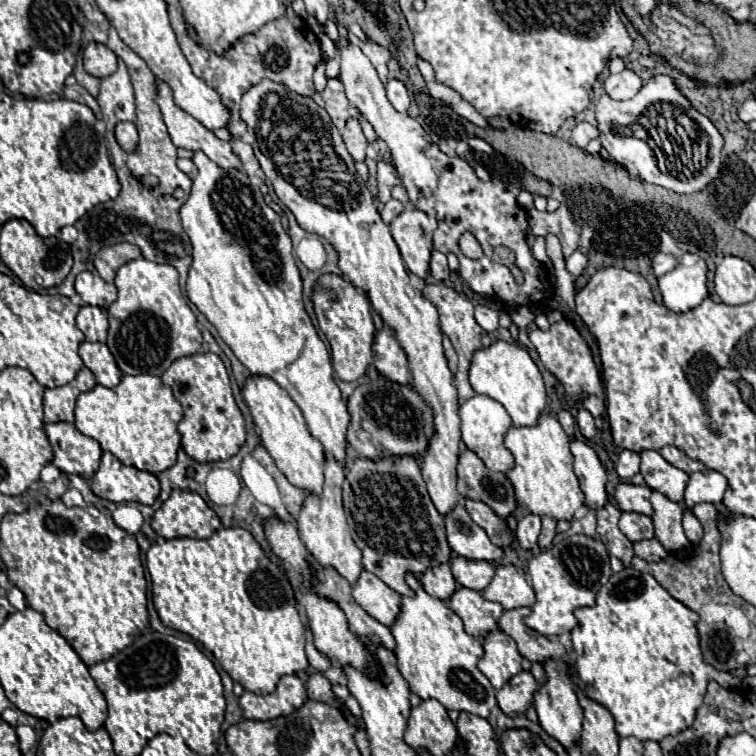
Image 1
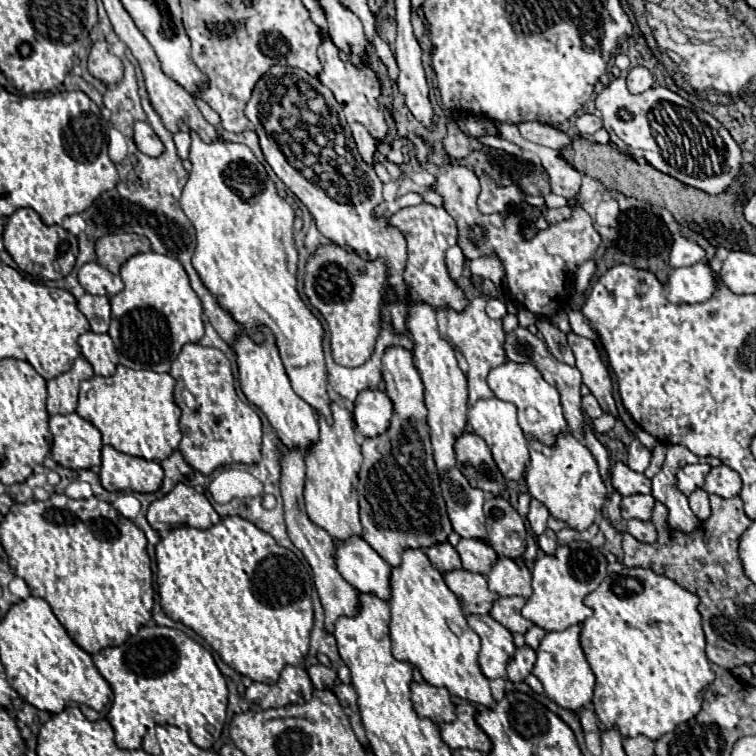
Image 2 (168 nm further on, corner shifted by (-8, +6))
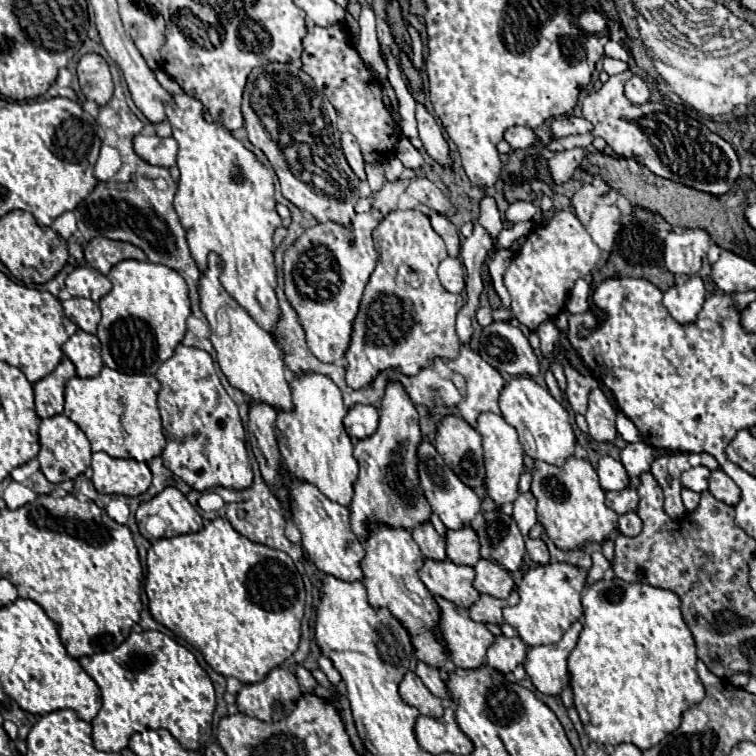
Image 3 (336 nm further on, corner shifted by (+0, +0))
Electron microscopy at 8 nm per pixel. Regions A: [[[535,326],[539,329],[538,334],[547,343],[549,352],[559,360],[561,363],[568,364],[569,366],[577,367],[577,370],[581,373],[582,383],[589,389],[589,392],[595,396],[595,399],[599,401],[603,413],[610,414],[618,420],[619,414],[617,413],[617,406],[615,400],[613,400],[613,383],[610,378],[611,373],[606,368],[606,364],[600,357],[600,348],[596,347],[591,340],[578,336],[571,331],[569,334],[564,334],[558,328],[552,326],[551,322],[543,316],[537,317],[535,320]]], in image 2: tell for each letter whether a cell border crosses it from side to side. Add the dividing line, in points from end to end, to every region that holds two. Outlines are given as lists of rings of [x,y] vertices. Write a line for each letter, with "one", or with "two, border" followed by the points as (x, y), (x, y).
A: two, border (567, 335), (566, 339), (573, 354), (575, 366)

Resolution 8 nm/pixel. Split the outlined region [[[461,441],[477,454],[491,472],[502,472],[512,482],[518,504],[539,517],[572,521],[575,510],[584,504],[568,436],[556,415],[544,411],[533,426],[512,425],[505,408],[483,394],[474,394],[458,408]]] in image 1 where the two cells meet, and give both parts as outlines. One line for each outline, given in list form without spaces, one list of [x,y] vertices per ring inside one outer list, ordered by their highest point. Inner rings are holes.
[[[474,394],[472,398],[468,398],[459,406],[458,416],[461,441],[466,448],[477,454],[489,471],[506,474],[514,466],[514,459],[503,443],[505,432],[512,426],[511,418],[505,408],[489,396]]]
[[[544,411],[533,426],[510,426],[503,443],[514,459],[514,466],[506,476],[513,484],[518,504],[539,517],[572,521],[575,510],[584,504],[585,497],[574,472],[570,441],[556,415]]]

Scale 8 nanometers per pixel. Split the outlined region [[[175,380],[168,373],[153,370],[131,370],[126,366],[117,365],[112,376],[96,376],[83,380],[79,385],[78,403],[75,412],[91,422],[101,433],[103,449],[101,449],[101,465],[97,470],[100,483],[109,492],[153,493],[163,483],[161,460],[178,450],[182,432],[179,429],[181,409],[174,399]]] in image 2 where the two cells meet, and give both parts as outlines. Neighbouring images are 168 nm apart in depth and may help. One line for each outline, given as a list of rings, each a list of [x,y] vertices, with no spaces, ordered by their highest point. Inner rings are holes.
[[[117,365],[116,372],[112,376],[93,375],[93,378],[81,382],[75,412],[99,430],[102,444],[113,446],[123,454],[161,462],[178,450],[182,438],[179,429],[181,409],[175,404],[174,387],[175,380],[168,373],[158,373],[148,369],[131,370],[126,366]]]
[[[104,445],[101,449],[101,465],[97,473],[102,487],[109,492],[153,493],[160,489],[164,478],[159,462],[123,454],[110,445]]]

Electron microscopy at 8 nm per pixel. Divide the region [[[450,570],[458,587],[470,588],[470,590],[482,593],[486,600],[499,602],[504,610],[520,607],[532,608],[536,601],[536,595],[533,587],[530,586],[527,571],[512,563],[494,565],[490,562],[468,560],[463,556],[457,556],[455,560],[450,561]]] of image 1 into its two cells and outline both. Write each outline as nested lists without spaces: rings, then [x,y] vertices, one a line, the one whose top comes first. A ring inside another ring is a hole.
[[[457,556],[450,561],[450,570],[458,587],[470,588],[479,593],[485,591],[495,574],[496,565],[481,560],[468,560]]]
[[[512,563],[496,565],[493,579],[489,586],[485,587],[482,596],[486,600],[499,602],[504,610],[520,607],[532,608],[536,601],[527,571]]]

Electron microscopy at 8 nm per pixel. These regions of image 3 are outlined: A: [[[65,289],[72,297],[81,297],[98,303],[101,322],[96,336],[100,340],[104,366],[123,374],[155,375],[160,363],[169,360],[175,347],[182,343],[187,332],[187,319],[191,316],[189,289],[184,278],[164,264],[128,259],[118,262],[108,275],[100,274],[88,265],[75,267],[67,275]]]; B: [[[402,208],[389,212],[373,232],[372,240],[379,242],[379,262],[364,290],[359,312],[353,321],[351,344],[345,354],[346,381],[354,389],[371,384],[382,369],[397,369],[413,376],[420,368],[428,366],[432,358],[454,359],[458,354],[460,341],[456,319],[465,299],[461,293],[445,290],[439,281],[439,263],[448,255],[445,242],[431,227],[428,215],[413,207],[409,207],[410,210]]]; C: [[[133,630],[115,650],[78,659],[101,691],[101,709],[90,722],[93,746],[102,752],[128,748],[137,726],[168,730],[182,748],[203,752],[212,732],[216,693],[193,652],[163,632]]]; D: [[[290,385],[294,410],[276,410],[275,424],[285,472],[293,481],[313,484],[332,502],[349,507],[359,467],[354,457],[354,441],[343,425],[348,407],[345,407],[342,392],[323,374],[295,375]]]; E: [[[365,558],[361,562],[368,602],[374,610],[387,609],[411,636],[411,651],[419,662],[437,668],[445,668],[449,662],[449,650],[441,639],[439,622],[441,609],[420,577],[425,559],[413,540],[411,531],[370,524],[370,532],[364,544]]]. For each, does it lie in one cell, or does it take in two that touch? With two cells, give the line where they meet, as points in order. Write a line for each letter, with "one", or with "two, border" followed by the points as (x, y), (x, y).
A: two, border (107, 275), (106, 277), (112, 287), (98, 303)
B: one
C: one
D: one
E: one

